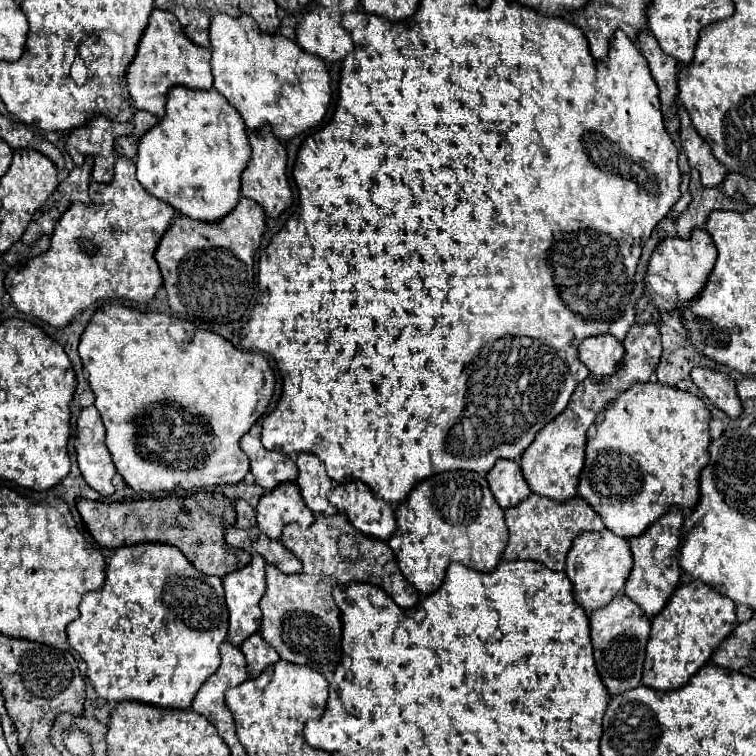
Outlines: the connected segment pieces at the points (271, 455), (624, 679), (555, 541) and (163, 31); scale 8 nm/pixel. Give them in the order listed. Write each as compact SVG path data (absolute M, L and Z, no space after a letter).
M245 434L241 438L241 448L249 456L251 474L255 476L255 482L261 488L273 490L281 482L295 482L297 478L295 462L285 454L265 450L261 444L261 438L253 438Z
M617 594L611 604L591 614L591 640L595 648L595 664L611 696L623 694L641 684L649 630L651 630L651 620L625 594Z
M531 494L519 506L505 510L505 524L509 528L509 542L505 548L505 560L535 560L551 570L563 570L565 556L571 548L571 542L581 532L599 532L603 522L599 514L579 496L567 502L555 502L545 496Z
M153 10L149 18L149 26L141 38L137 56L133 58L129 72L127 72L127 86L133 98L133 106L137 110L147 110L155 116L165 116L165 102L167 94L173 86L183 86L191 90L211 90L213 76L211 76L211 50L195 46L183 32L183 26L171 12Z

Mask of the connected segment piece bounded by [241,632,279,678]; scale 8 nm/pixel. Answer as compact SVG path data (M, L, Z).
M255 632L247 642L243 642L241 652L247 658L247 672L249 678L257 678L267 666L279 662L279 654L261 638L259 632Z

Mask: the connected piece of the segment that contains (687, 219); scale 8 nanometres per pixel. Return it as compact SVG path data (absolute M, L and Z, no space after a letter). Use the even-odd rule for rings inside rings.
M691 170L689 190L693 194L693 202L677 220L679 238L691 238L691 232L695 228L703 228L713 210L735 210L733 200L727 198L719 188L703 186L695 170Z

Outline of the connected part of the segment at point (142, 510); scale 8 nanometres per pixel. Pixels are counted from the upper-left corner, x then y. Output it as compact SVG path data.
M199 490L183 498L165 496L165 498L111 502L111 504L95 500L77 500L77 510L101 548L121 548L139 542L171 544L177 546L197 570L219 578L251 562L249 552L227 546L223 538L225 528L235 524L235 508L221 492Z

